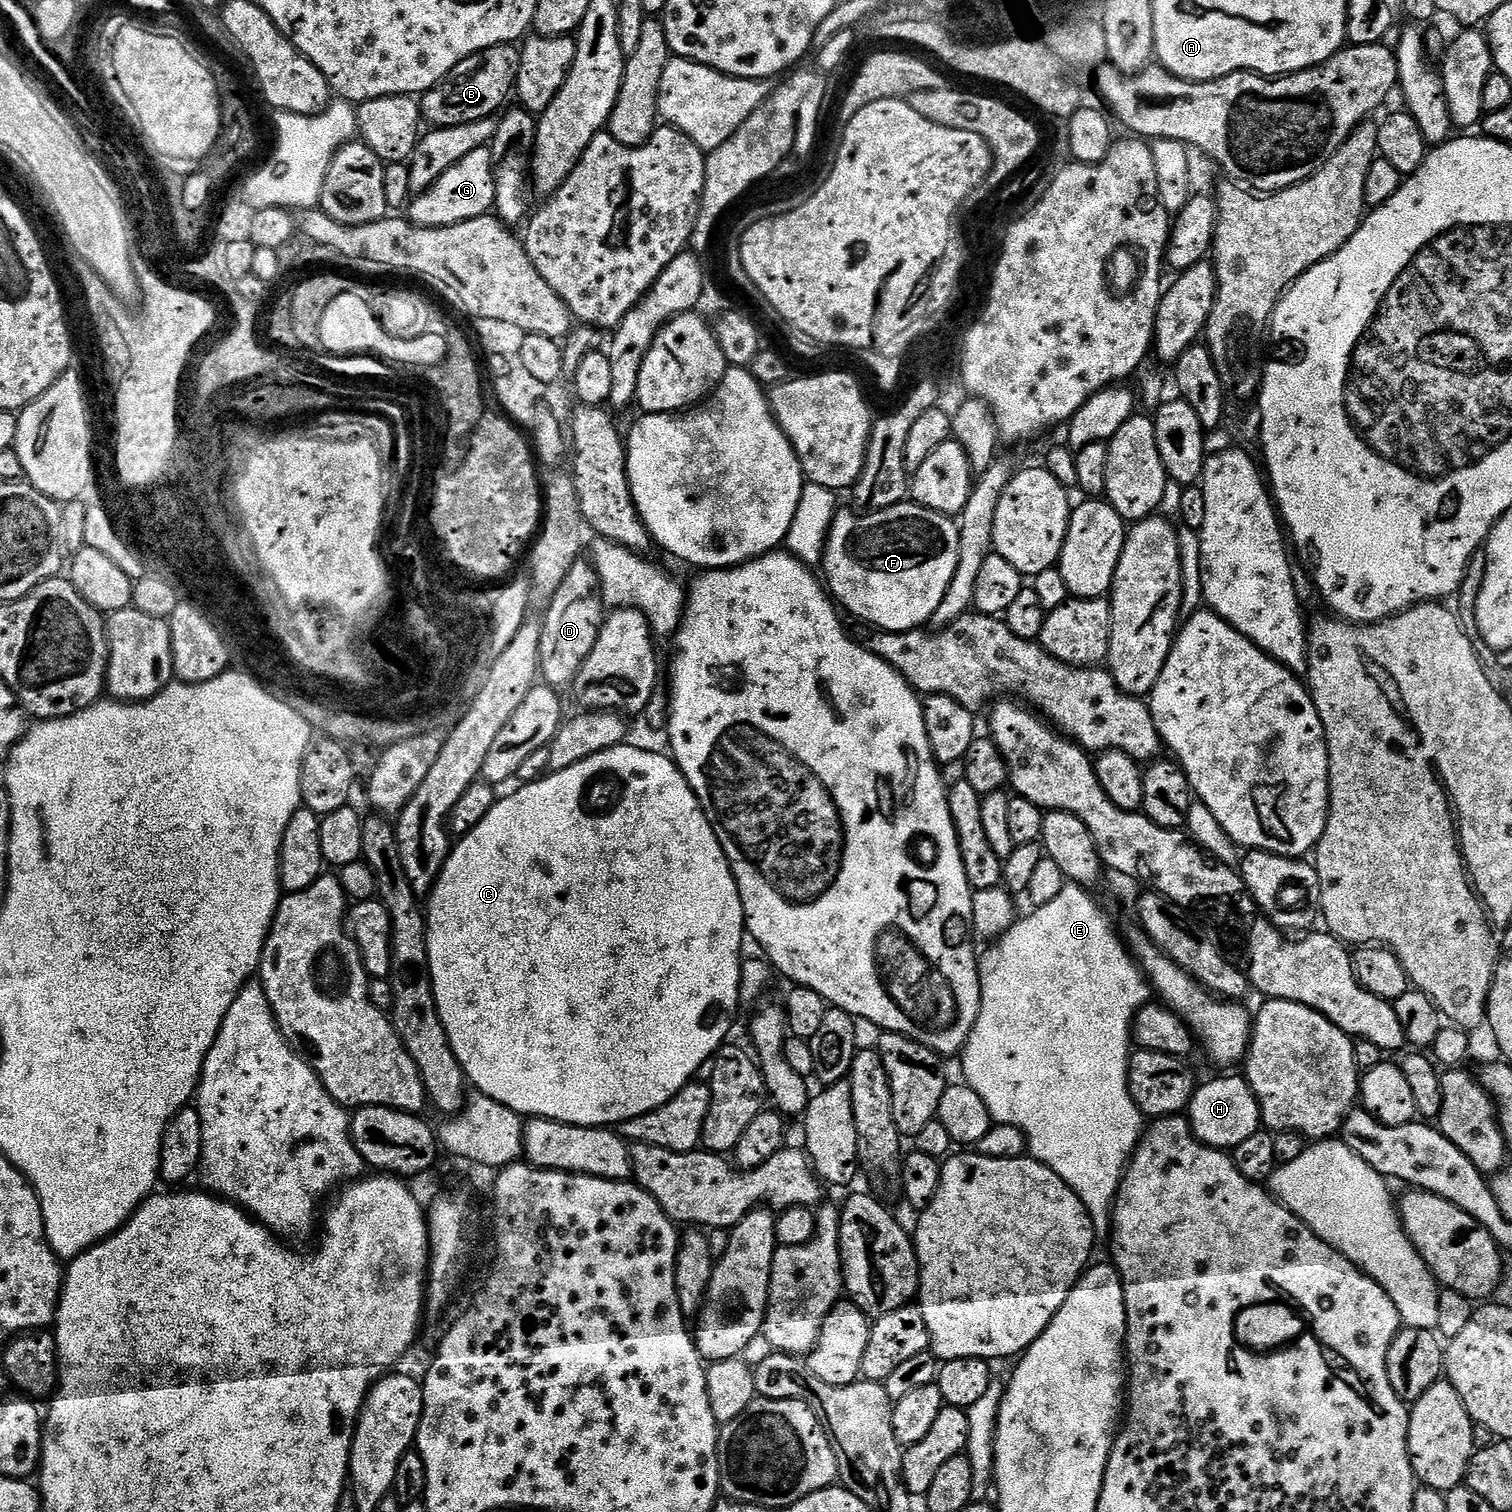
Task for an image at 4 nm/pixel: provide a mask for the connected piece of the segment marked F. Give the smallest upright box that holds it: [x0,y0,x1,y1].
[823,502,958,632]

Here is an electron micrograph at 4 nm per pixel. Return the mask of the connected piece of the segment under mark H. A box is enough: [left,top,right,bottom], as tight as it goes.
[1186,1075,1262,1150]

